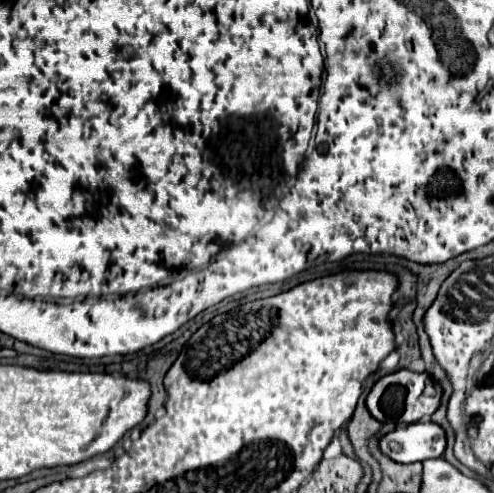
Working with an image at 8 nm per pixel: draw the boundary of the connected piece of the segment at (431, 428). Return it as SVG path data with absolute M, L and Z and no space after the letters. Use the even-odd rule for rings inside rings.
M417 421L405 427L397 427L379 439L379 449L383 455L397 463L415 463L433 457L441 457L445 451L445 433L439 425L431 421ZM389 441L403 445L403 453L393 453Z

